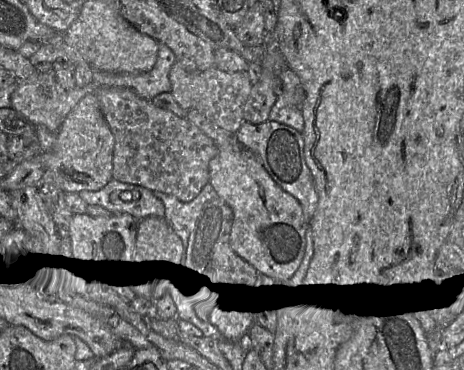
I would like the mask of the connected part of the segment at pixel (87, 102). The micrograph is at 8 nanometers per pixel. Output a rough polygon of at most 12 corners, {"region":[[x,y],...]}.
{"region":[[97,97],[68,113],[45,169],[65,192],[112,179],[114,135]]}

